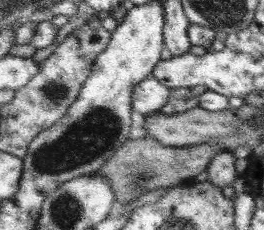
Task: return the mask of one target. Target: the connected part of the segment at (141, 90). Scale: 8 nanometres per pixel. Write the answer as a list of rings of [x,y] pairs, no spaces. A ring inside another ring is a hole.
[[[151,74],[146,79],[135,84],[131,92],[131,109],[140,117],[154,113],[158,110],[168,96],[168,88],[160,84]]]

